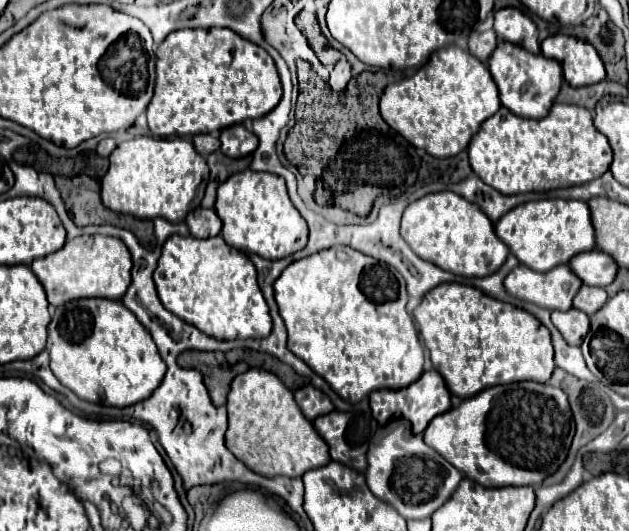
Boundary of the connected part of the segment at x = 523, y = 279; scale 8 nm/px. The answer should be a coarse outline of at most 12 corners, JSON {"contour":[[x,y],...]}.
{"contour":[[521,264],[505,290],[547,310],[569,310],[581,280],[567,264],[531,272]]}

